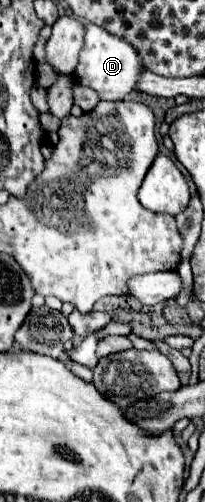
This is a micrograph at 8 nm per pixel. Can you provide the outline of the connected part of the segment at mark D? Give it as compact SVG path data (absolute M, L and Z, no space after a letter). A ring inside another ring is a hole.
M88 23L84 29L86 29L84 45L82 45L82 51L80 51L78 67L74 71L76 81L90 87L90 89L94 89L94 91L98 91L100 99L104 99L104 101L124 99L128 93L134 91L140 69L144 69L138 53L124 39L112 37L108 31L100 29L94 23Z

